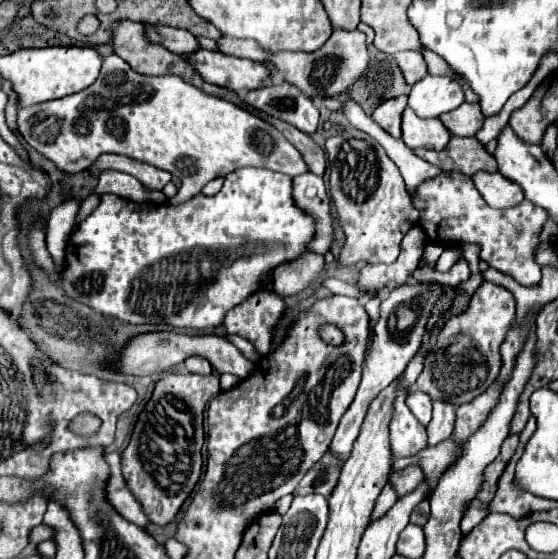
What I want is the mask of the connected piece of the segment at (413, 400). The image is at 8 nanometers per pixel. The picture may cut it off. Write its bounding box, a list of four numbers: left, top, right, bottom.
[406,390,432,426]

